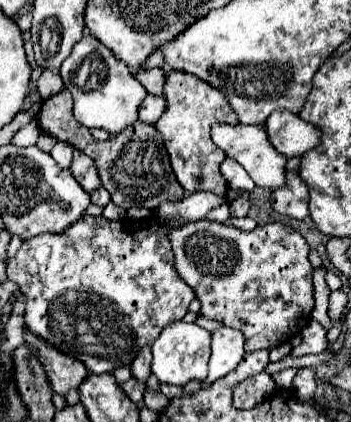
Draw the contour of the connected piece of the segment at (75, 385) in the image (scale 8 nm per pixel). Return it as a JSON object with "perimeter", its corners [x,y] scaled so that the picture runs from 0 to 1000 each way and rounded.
{"perimeter":[[[71,780],[71,808],[111,822],[111,851],[123,851],[123,865],[134,870],[134,889],[145,898],[145,917],[162,936],[191,936],[202,922],[225,922],[231,908],[254,893],[254,879],[236,860],[225,860],[225,851],[191,846],[168,832],[157,832],[157,822],[134,822],[123,818],[123,808],[100,794],[88,794]]]}

